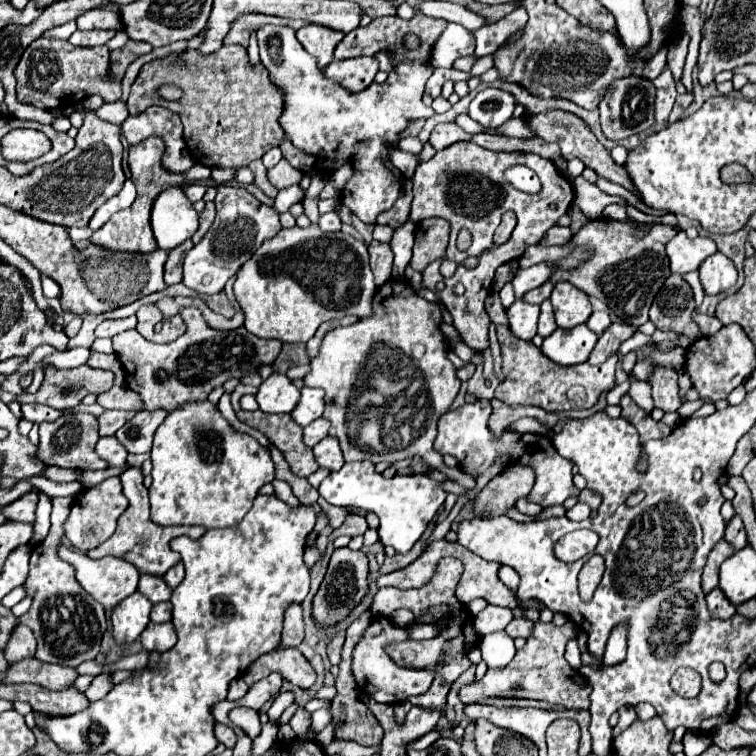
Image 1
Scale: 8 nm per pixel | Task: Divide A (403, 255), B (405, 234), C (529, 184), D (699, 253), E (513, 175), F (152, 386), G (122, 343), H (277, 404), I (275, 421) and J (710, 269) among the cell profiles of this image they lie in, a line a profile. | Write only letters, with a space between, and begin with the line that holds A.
A B
C E
D
F G
H
I
J

